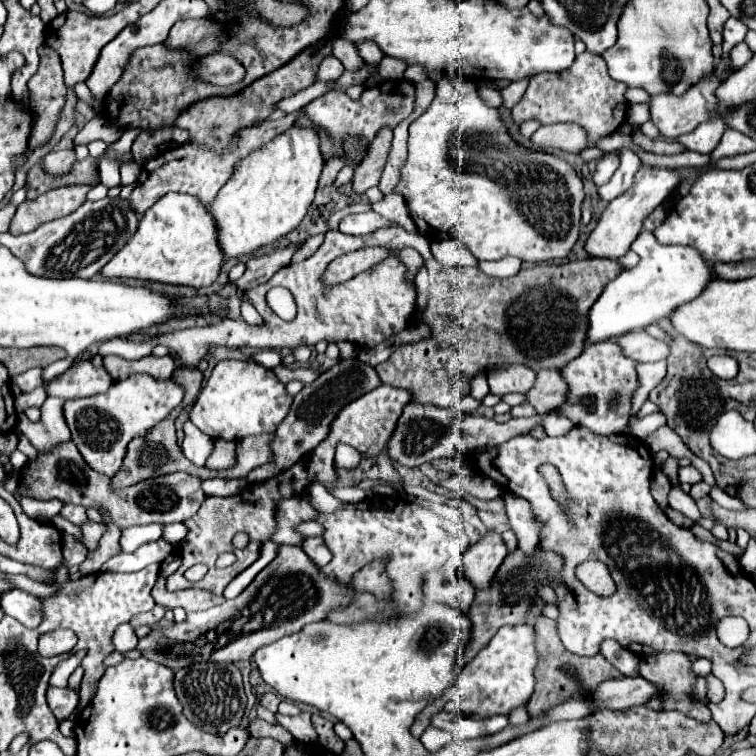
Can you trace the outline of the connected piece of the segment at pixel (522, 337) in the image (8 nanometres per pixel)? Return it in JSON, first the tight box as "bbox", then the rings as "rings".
{"bbox":[376,257,620,407],"rings":[[[590,257],[590,259],[582,259],[582,261],[568,261],[562,265],[540,265],[540,267],[528,267],[522,269],[518,275],[510,277],[510,279],[496,279],[496,277],[488,277],[486,273],[482,273],[478,267],[454,267],[454,269],[442,269],[442,273],[436,273],[430,277],[430,291],[428,291],[428,305],[422,311],[422,319],[424,323],[430,327],[430,339],[422,339],[418,343],[410,343],[410,345],[402,345],[398,347],[388,361],[376,365],[376,371],[382,379],[382,383],[394,385],[394,387],[402,387],[402,389],[410,389],[414,401],[418,403],[432,403],[432,405],[440,405],[440,407],[448,407],[446,401],[450,397],[450,391],[454,393],[462,393],[468,395],[470,393],[470,379],[480,375],[480,373],[488,373],[492,369],[502,369],[502,367],[510,367],[510,365],[526,365],[534,371],[538,369],[562,369],[564,365],[568,365],[572,359],[576,359],[582,351],[584,351],[584,341],[586,341],[586,331],[588,331],[588,311],[594,305],[594,301],[600,297],[602,289],[620,273],[620,265],[616,261],[610,259],[598,259],[598,257]]]}

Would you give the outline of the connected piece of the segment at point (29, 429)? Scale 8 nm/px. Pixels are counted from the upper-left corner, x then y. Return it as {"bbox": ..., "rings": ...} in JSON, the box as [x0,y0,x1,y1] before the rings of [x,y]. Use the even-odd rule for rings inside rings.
{"bbox":[18,397,70,453],"rings":[[[48,397],[40,407],[40,421],[32,423],[24,413],[18,415],[18,427],[24,437],[32,443],[32,447],[40,453],[52,451],[56,445],[70,441],[70,429],[66,429],[66,421],[62,417],[62,399]]]}

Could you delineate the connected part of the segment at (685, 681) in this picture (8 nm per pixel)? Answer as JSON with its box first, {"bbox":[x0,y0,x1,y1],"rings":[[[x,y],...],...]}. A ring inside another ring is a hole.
{"bbox":[640,653,710,723],"rings":[[[658,653],[658,657],[654,657],[654,655],[644,657],[640,661],[640,675],[658,689],[658,697],[662,699],[662,709],[664,711],[678,709],[686,717],[692,717],[692,719],[696,719],[700,723],[710,721],[710,711],[704,705],[692,703],[688,699],[688,691],[690,691],[692,683],[696,681],[696,675],[692,671],[692,661],[688,659],[688,655],[684,655],[684,653]]]}

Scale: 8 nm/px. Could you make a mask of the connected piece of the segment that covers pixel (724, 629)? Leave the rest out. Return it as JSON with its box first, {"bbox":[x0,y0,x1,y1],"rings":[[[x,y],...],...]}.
{"bbox":[718,617,750,647],"rings":[[[724,617],[718,623],[718,639],[728,647],[740,647],[748,639],[750,627],[742,617]]]}

